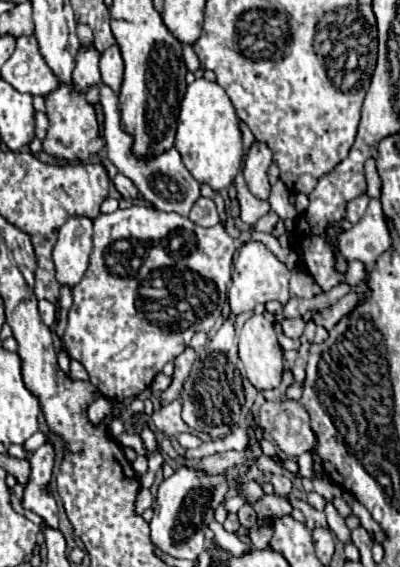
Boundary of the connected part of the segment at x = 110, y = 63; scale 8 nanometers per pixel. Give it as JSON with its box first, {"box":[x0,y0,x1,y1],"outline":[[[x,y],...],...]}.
{"box":[99,45,123,93],"outline":[[[113,45],[101,53],[99,69],[101,69],[103,83],[109,85],[115,93],[119,93],[121,81],[123,81],[123,57],[121,57],[121,51],[117,45]]]}

